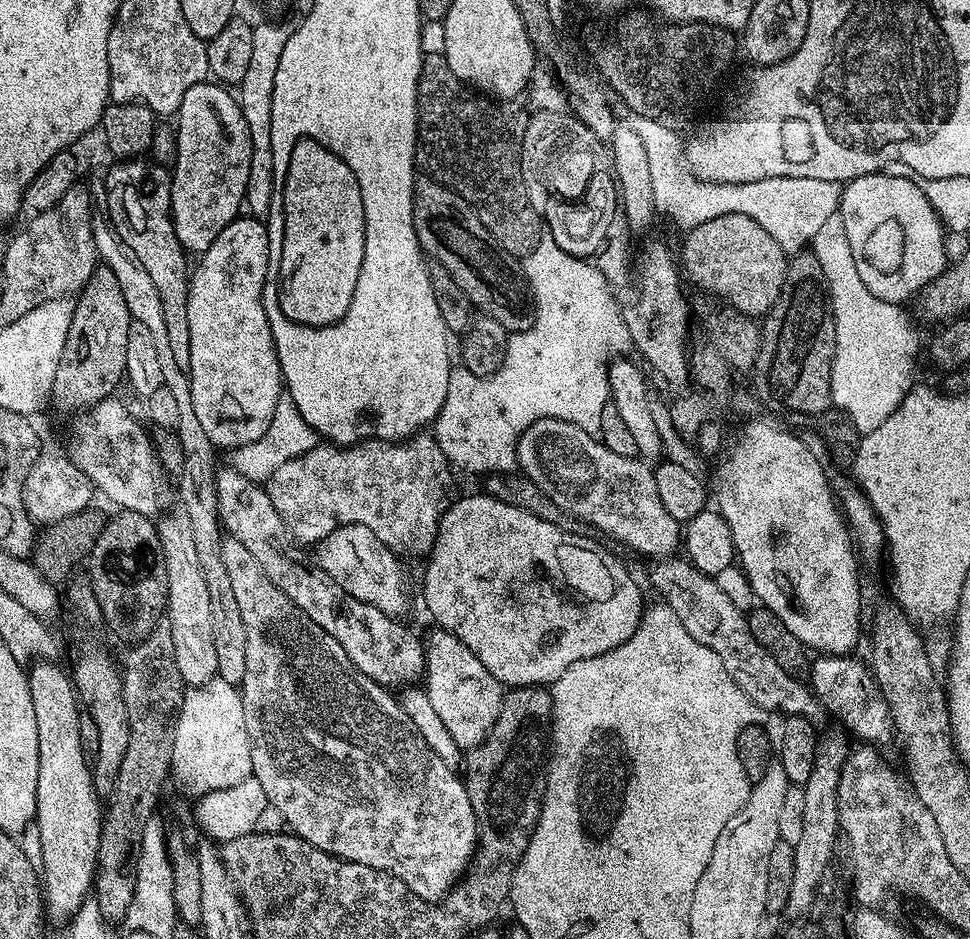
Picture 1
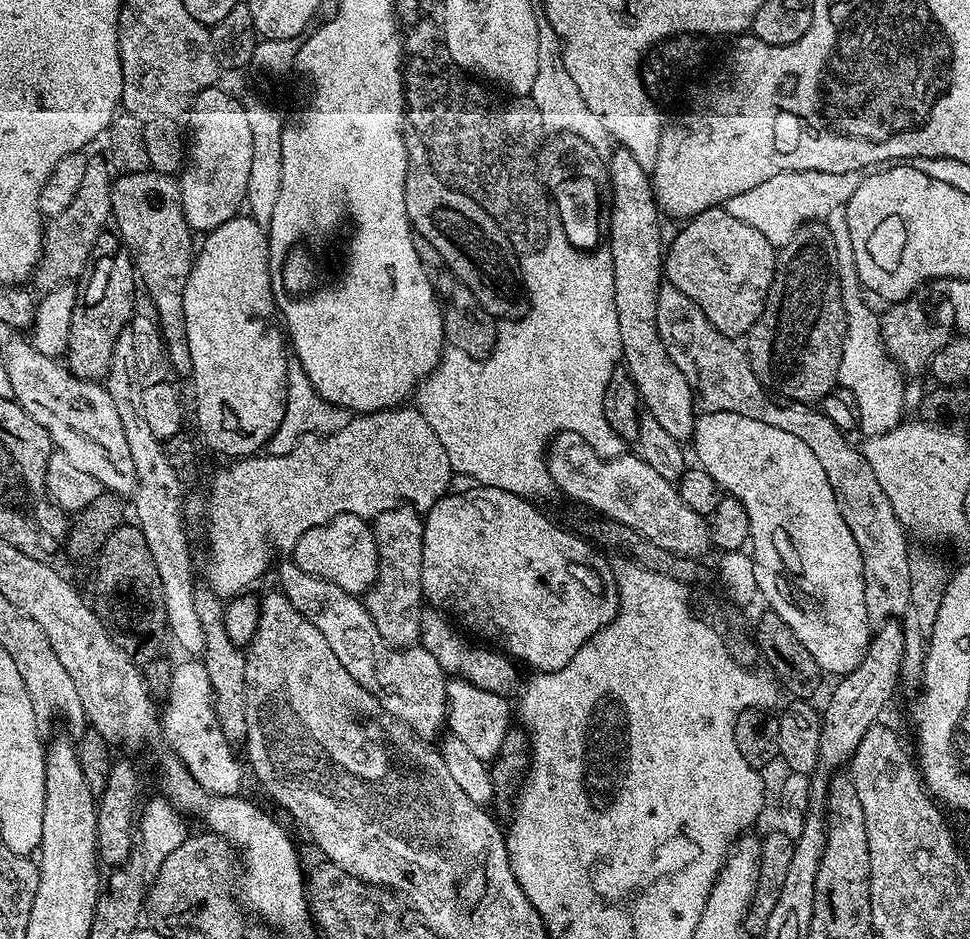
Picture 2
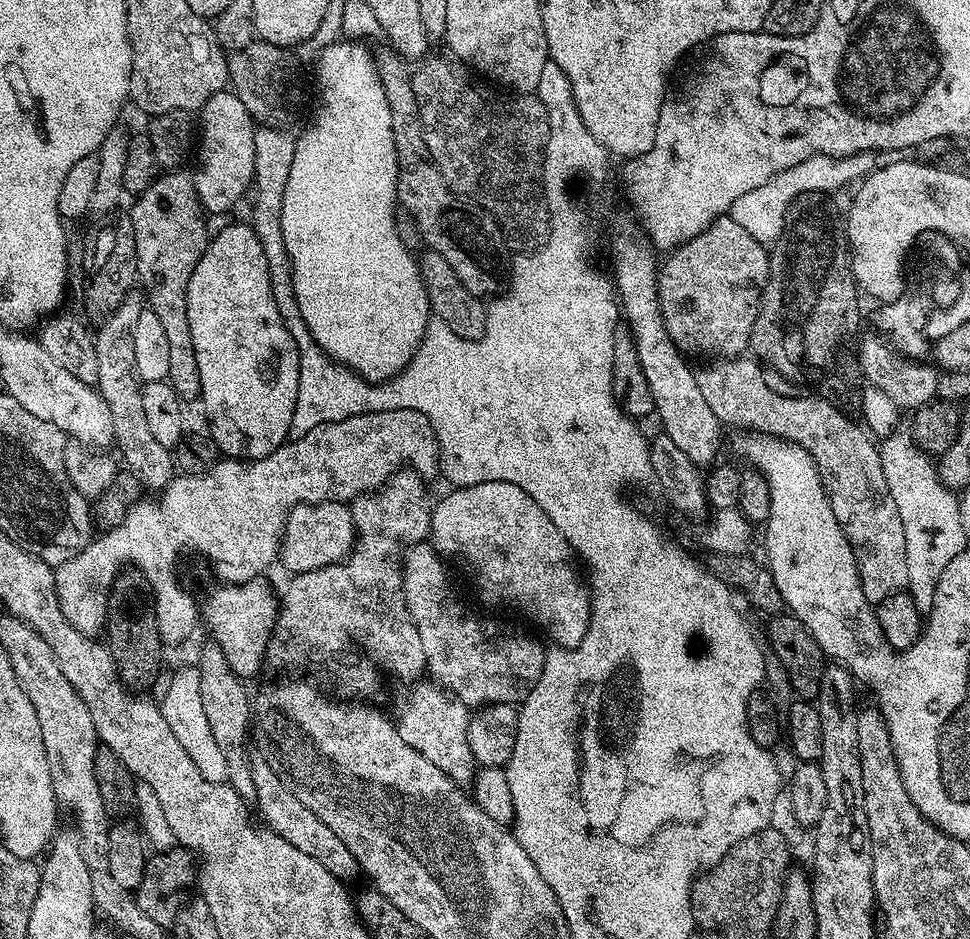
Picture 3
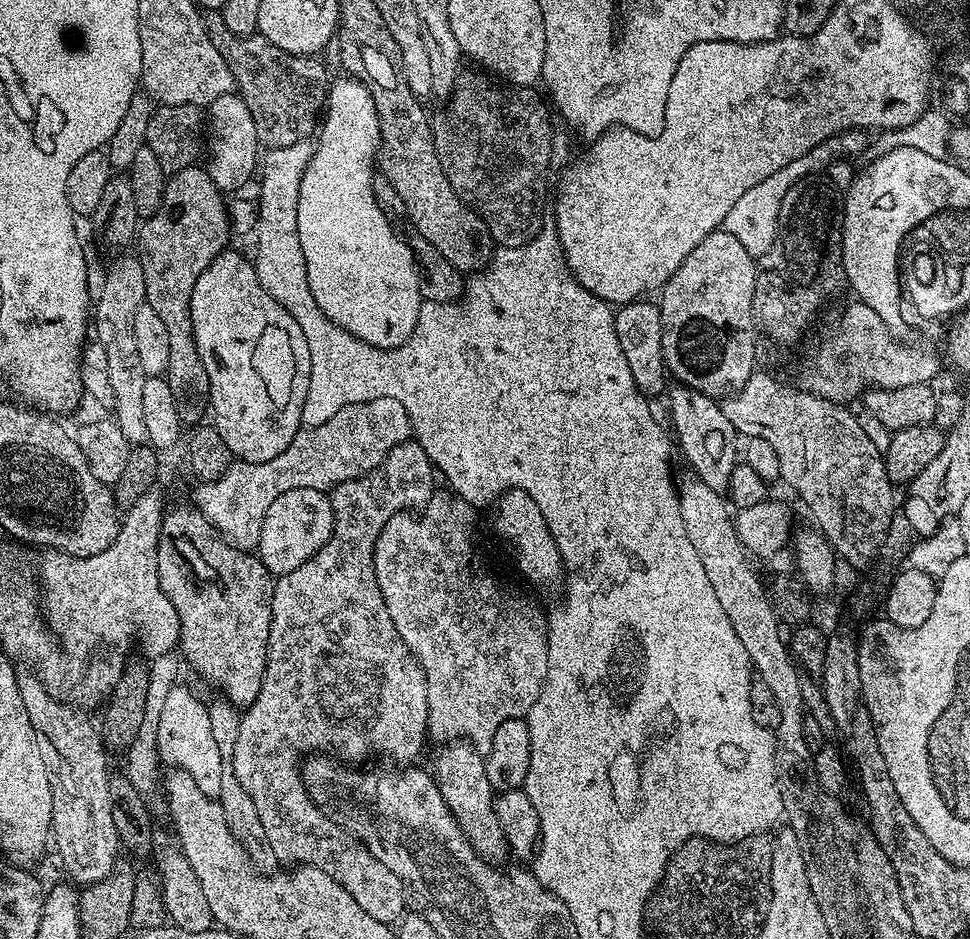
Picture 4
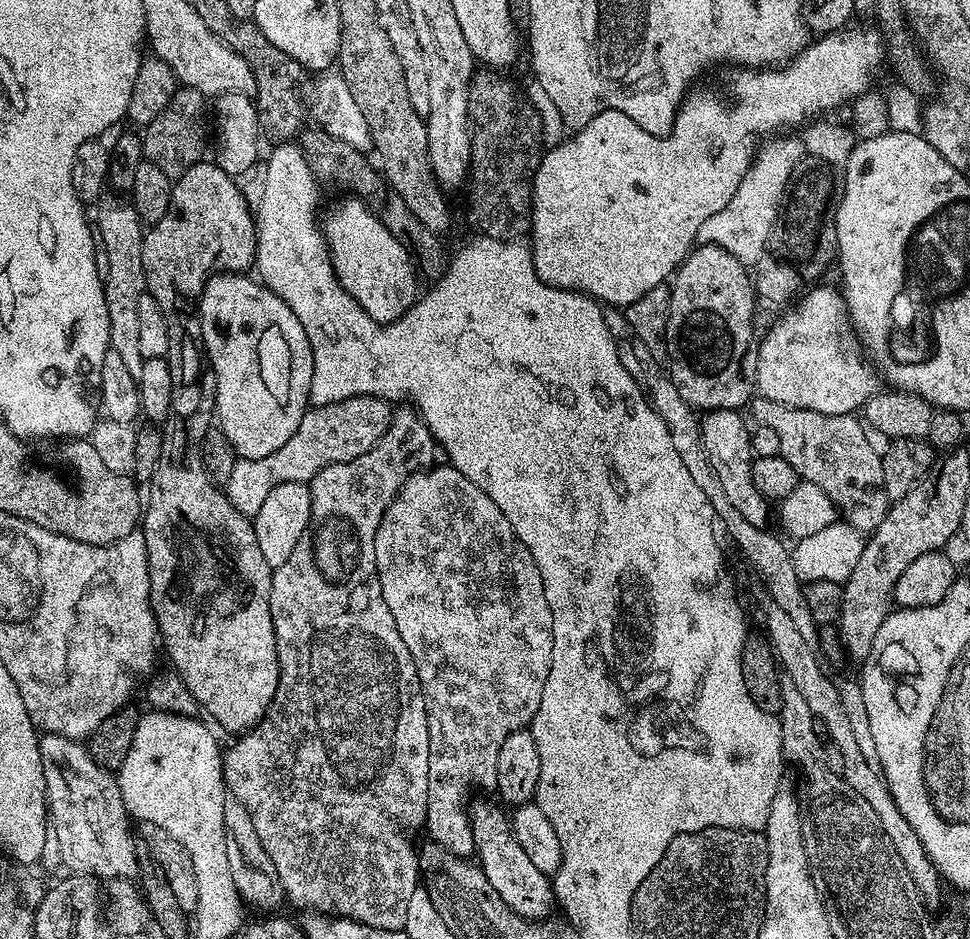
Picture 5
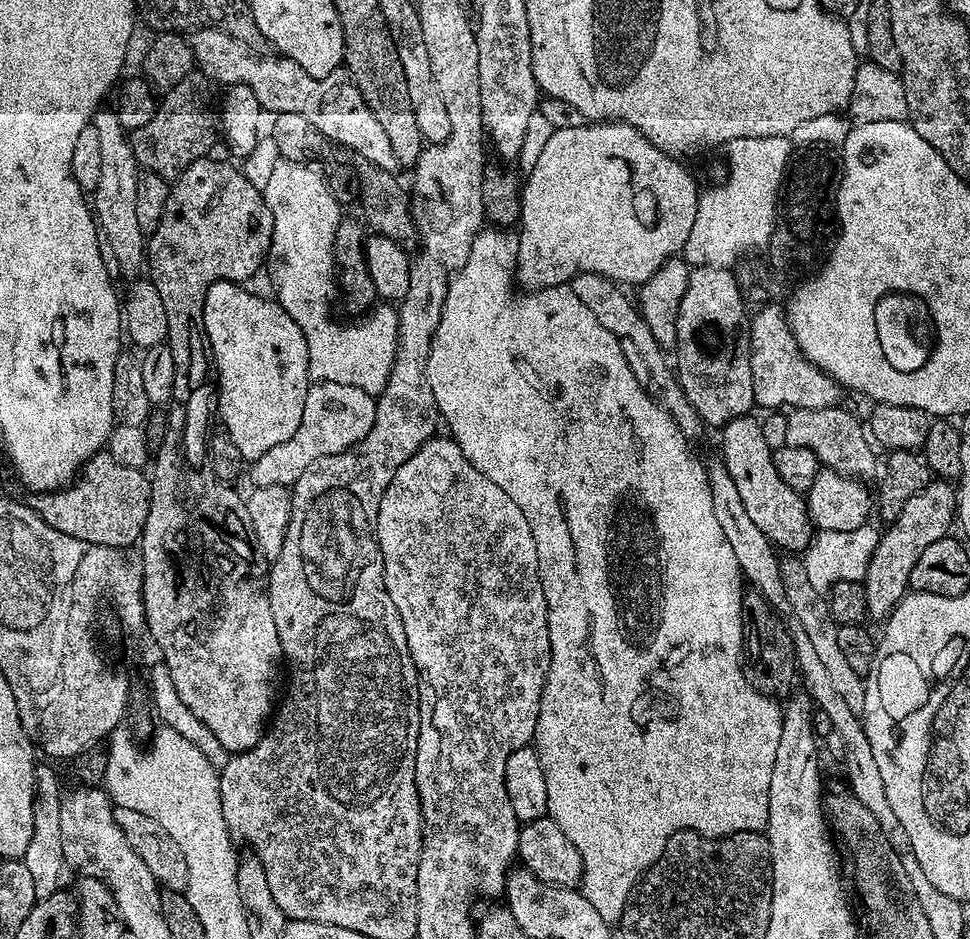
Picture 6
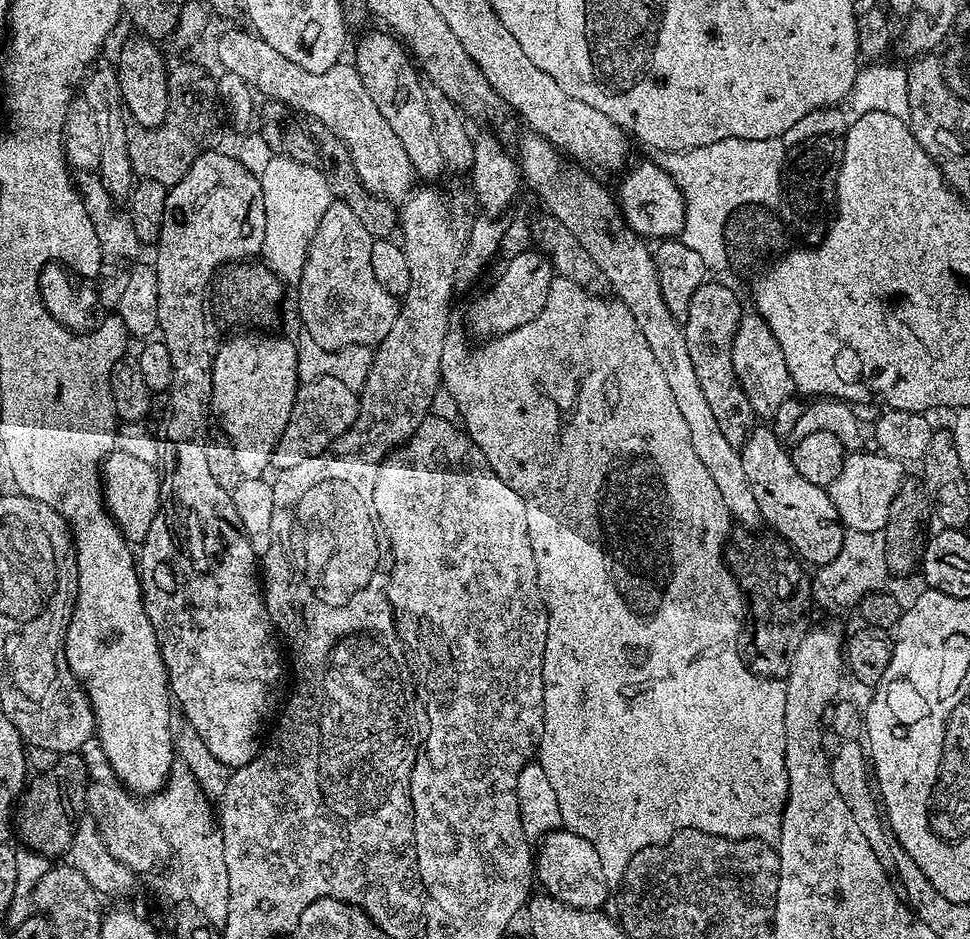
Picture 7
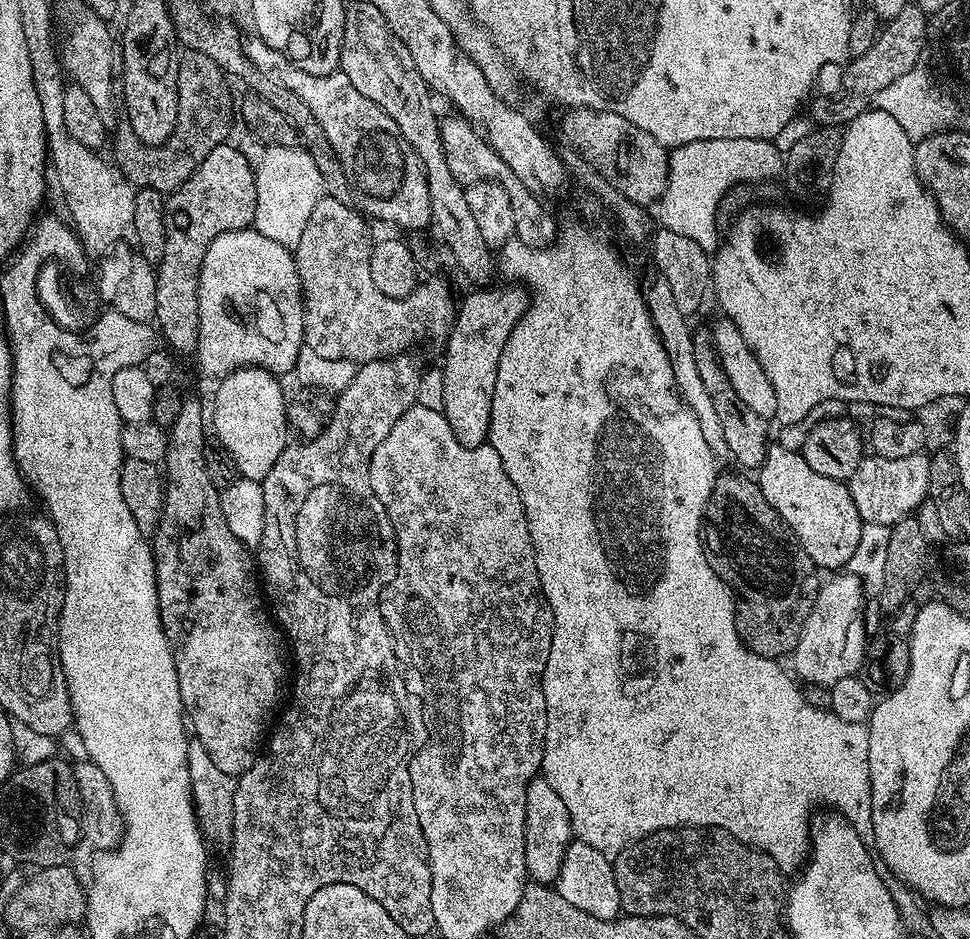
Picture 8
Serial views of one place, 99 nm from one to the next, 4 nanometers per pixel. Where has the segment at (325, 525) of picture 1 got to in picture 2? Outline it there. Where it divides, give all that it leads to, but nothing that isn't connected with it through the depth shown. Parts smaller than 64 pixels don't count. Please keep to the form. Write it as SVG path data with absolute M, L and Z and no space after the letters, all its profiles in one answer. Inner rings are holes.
M400 406L395 410L385 410L383 412L366 412L356 414L349 419L346 426L337 432L327 434L313 434L304 436L296 441L294 450L290 454L281 456L269 456L267 454L257 454L236 458L231 461L229 468L224 468L212 480L212 485L208 488L208 584L207 587L215 592L221 598L235 598L248 588L268 567L272 564L272 555L276 548L284 554L291 553L292 548L314 526L322 526L330 522L334 517L342 514L354 514L365 518L375 518L381 516L386 510L398 508L405 504L416 509L417 512L427 513L429 508L434 506L449 491L448 483L454 480L454 473L450 466L450 458L446 458L446 449L442 447L442 442L438 442L438 434L430 430L430 422L426 422L424 415L420 413L419 408L415 406Z

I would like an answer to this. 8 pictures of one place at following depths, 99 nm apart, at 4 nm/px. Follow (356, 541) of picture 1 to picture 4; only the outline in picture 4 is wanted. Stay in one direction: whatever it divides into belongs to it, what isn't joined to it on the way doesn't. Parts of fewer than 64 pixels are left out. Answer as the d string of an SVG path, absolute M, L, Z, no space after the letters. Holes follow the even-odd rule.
M319 488L286 490L286 494L278 494L278 498L274 498L270 510L266 510L266 518L262 518L262 534L258 545L260 561L273 577L290 574L290 570L298 570L302 562L326 546L333 530L334 510L327 491Z

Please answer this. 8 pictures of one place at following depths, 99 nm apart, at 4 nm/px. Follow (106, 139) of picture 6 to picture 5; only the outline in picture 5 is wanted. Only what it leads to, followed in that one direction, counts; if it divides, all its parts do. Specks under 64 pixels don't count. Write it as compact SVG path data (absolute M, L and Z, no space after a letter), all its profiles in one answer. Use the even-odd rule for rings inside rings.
M105 195L99 201L96 210L94 228L98 233L98 244L102 254L110 262L110 271L102 278L106 294L106 310L110 314L110 348L117 351L119 357L126 362L130 374L138 377L142 374L142 362L145 359L140 349L138 302L146 295L142 266L142 242L146 228L140 215L136 213L136 207L119 195Z

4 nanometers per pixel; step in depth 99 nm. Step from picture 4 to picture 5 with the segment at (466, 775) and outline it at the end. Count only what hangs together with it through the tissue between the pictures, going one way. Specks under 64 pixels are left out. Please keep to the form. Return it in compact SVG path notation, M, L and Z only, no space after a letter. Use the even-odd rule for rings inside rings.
M473 799L470 804L472 821L472 837L478 846L478 866L486 874L490 886L498 890L498 898L527 920L543 920L554 907L554 893L551 879L530 858L526 858L526 850L518 846L516 835L512 833L512 821L509 813L499 803L491 804L488 800Z

